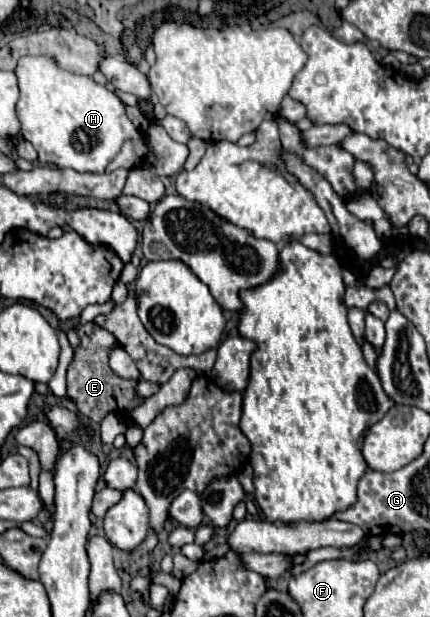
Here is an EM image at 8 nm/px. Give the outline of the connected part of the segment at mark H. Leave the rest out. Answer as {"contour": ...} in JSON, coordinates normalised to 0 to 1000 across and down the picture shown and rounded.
{"contour":[[[121,91],[47,94],[37,123],[47,136],[47,162],[37,178],[51,198],[51,220],[84,240],[93,266],[167,272],[177,279],[260,279],[284,269],[312,272],[330,266],[330,256],[340,253],[340,227],[298,194],[288,165],[256,143],[228,136],[214,123],[191,123],[140,110]]]}

